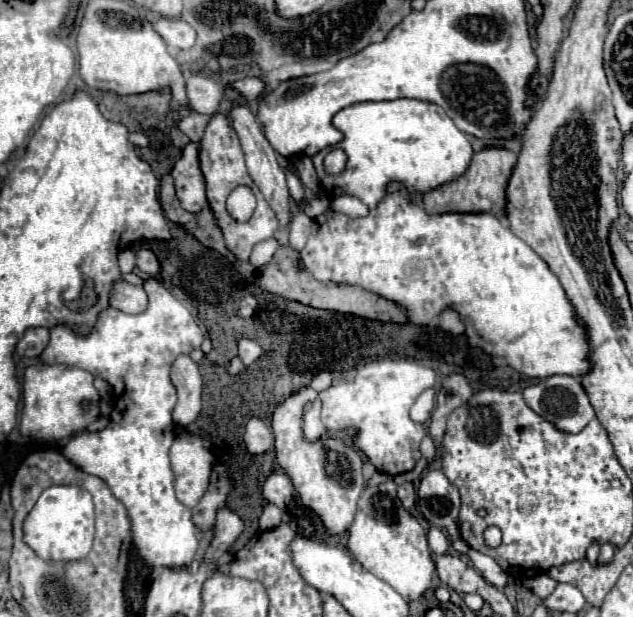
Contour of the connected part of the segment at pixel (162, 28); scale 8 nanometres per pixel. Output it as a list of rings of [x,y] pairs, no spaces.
[[[159,18],[157,22],[153,22],[153,30],[165,40],[167,46],[187,50],[195,44],[195,30],[183,20]]]

